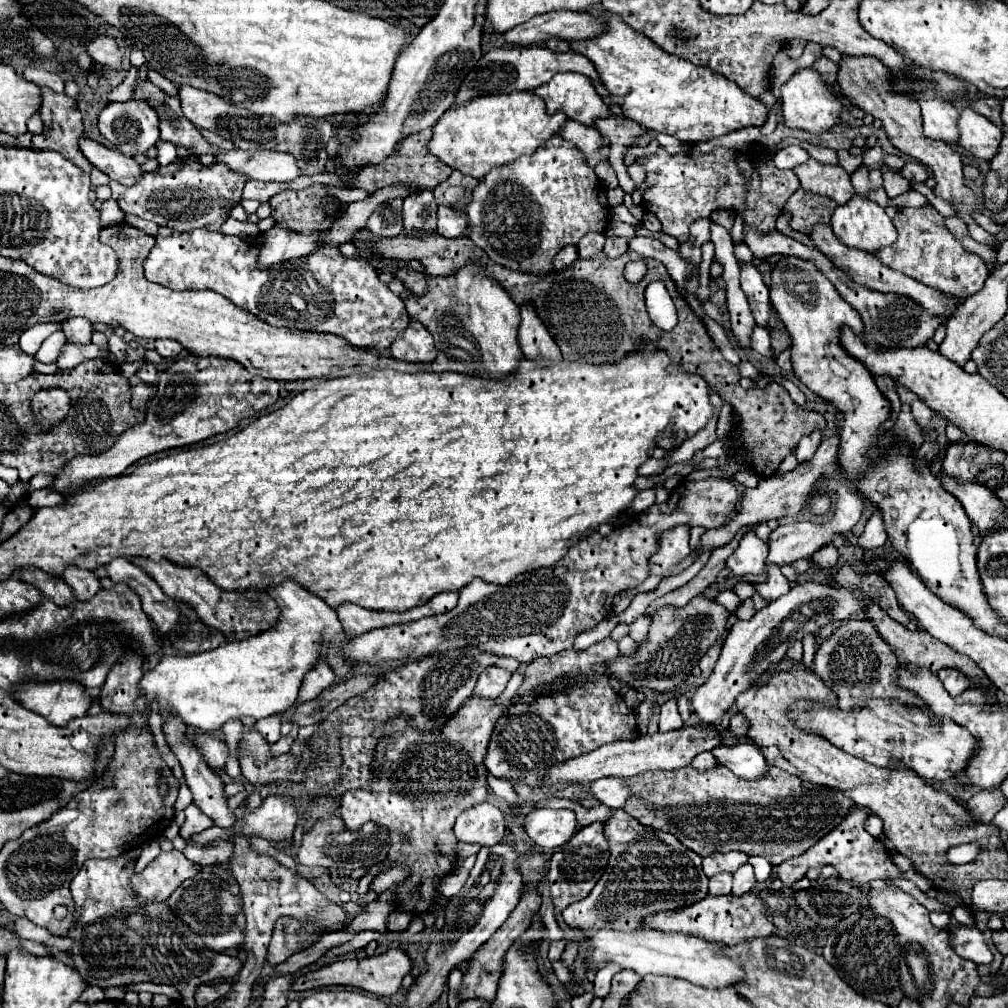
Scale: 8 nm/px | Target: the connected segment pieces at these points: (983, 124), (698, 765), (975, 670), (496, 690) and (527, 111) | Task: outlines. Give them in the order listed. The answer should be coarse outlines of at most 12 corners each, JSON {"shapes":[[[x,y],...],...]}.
{"shapes":[[[967,107],[959,145],[973,157],[997,155],[1003,131]],[[701,753],[691,761],[699,773],[717,765],[713,753]],[[875,603],[865,615],[901,663],[943,667],[981,679],[987,675],[969,657],[923,629],[909,631]],[[487,667],[479,675],[473,695],[497,699],[509,671]],[[533,91],[477,97],[437,121],[429,151],[479,179],[535,153],[565,113]]]}

